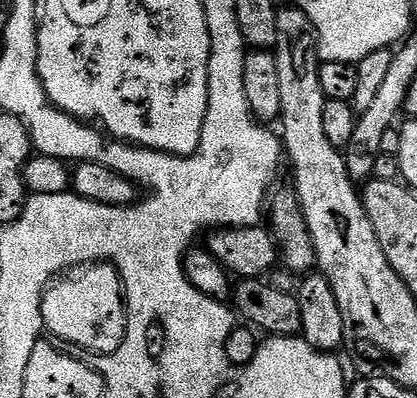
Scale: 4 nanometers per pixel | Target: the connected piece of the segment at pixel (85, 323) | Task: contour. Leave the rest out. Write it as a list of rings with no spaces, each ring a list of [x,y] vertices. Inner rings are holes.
[[[88,263],[83,267],[65,272],[59,279],[53,280],[40,297],[40,314],[44,320],[43,328],[47,332],[49,329],[53,333],[51,336],[57,342],[65,346],[77,345],[88,353],[100,353],[99,355],[116,353],[118,347],[122,347],[122,343],[128,337],[126,285],[119,271],[111,263]]]

